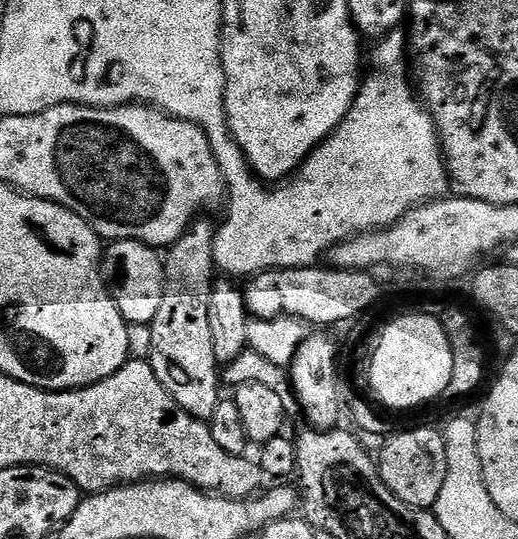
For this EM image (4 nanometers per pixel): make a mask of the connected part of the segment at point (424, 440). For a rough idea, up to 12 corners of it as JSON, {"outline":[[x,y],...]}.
{"outline":[[440,428],[395,433],[376,454],[391,495],[432,510],[447,483]]}

